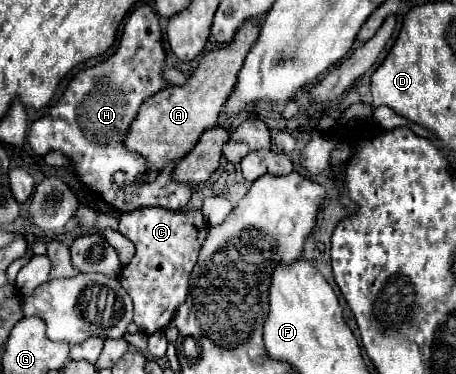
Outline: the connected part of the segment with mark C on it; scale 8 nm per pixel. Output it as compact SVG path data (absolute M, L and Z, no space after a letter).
M143 207L127 213L119 213L117 231L135 243L135 257L119 273L123 289L131 295L135 305L135 325L151 335L163 331L175 309L185 301L189 289L189 275L197 263L201 251L199 229L207 229L207 223L201 221L199 209L189 211L169 211L163 207Z

